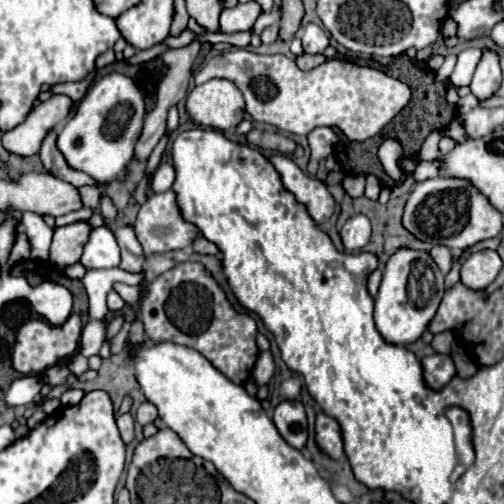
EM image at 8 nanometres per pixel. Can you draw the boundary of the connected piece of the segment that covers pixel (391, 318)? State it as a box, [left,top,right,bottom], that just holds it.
[375,248,445,346]

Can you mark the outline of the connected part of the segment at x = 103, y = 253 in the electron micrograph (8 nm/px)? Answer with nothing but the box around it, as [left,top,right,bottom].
[79,228,119,268]

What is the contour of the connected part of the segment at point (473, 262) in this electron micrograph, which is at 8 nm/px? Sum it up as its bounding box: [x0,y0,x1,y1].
[459,250,503,290]

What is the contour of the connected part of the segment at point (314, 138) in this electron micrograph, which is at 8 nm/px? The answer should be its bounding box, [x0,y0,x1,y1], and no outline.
[307,128,337,174]

